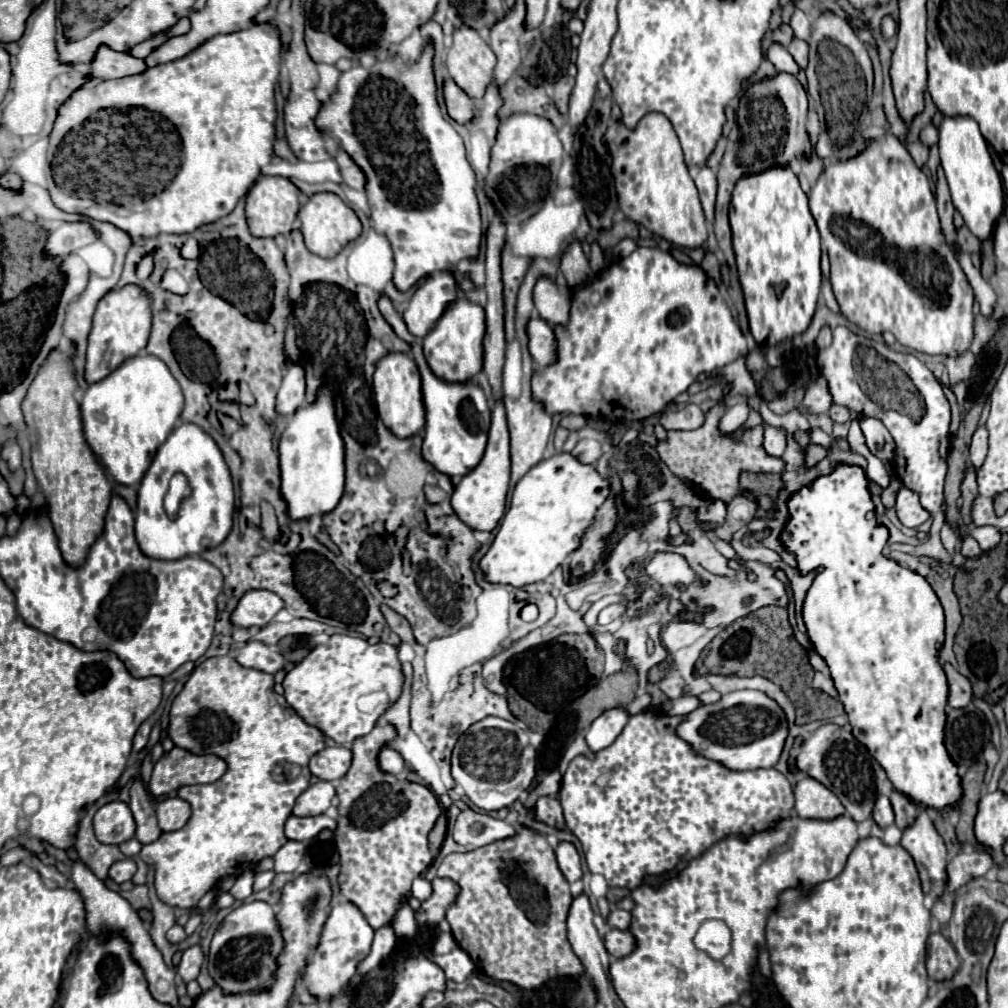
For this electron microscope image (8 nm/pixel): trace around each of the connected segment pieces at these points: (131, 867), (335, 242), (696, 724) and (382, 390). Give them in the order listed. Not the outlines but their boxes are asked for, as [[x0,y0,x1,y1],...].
[[109,859,137,883],[299,193,361,257],[677,691,787,771],[373,353,425,437]]

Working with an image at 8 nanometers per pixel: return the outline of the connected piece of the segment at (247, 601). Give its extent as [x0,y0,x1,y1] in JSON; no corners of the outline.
[231,591,283,629]

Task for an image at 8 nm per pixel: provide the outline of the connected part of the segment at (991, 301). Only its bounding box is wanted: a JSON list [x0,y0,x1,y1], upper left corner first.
[955,247,997,319]

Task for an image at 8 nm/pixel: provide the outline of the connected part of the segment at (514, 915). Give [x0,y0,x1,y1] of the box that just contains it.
[437,829,583,989]

